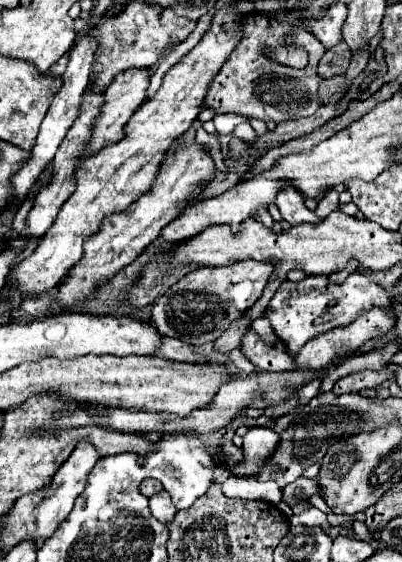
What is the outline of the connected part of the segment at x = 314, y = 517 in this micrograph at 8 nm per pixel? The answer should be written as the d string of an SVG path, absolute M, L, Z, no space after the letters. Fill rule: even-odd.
M307 509L307 511L303 511L303 513L299 513L299 515L293 515L293 517L295 517L295 521L301 521L301 523L305 523L305 525L319 525L321 529L329 529L327 517L325 517L325 513L321 513L321 511Z

